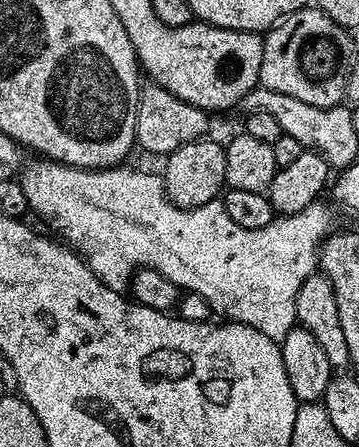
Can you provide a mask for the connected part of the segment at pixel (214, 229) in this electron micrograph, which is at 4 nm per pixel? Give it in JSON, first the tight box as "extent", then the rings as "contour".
{"extent":[18,157,334,341],"contour":[[[43,157],[37,158],[35,161],[37,163],[30,164],[31,162],[29,162],[18,176],[22,192],[26,195],[28,211],[32,215],[33,213],[41,215],[57,231],[55,234],[65,244],[75,248],[91,271],[110,289],[121,293],[127,292],[132,286],[134,269],[153,267],[162,272],[170,281],[174,281],[176,287],[183,289],[185,292],[200,294],[216,315],[224,315],[220,317],[234,323],[248,323],[254,329],[258,329],[258,333],[266,333],[266,337],[277,341],[282,340],[286,337],[286,333],[290,333],[292,327],[297,326],[296,298],[298,297],[298,289],[302,289],[302,281],[306,281],[317,270],[320,245],[334,231],[334,226],[332,227],[333,208],[331,206],[328,208],[326,204],[322,203],[324,201],[312,202],[310,205],[306,205],[306,209],[298,209],[298,213],[277,214],[276,218],[270,221],[270,225],[265,225],[263,229],[241,229],[230,218],[230,213],[226,213],[223,202],[213,201],[201,207],[179,207],[174,205],[168,199],[163,178],[159,174],[151,175],[148,171],[135,171],[134,168],[128,167],[129,165],[117,165],[107,169],[89,169],[86,167],[68,167],[64,163],[53,163],[52,160]]]}

